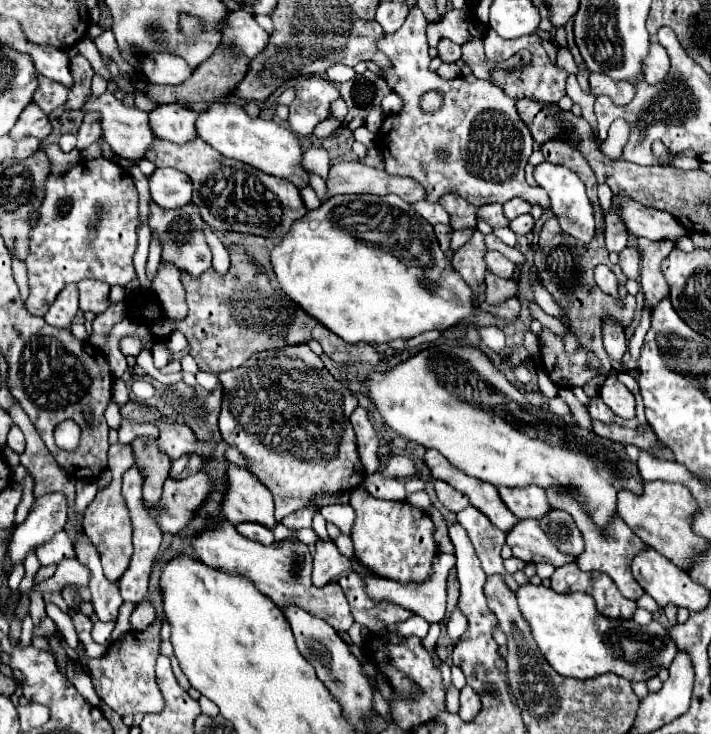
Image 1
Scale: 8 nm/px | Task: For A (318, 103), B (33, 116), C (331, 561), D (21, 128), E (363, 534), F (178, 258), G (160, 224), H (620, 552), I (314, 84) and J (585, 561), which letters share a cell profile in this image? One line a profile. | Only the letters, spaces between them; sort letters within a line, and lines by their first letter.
A I
B D
C
E
F G
H J

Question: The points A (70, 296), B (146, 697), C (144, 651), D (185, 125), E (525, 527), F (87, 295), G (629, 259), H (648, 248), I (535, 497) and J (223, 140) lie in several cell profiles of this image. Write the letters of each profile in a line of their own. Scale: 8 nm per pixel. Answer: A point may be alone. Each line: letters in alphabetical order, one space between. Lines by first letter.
A
B C
D
E
F
G
H
I
J

